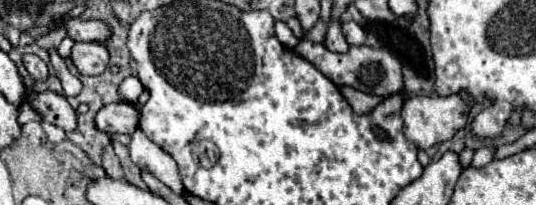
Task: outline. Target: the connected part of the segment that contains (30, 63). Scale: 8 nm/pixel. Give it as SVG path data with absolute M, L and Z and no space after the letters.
M23 54L23 66L31 74L33 80L45 80L47 78L47 64L35 56L35 54Z

